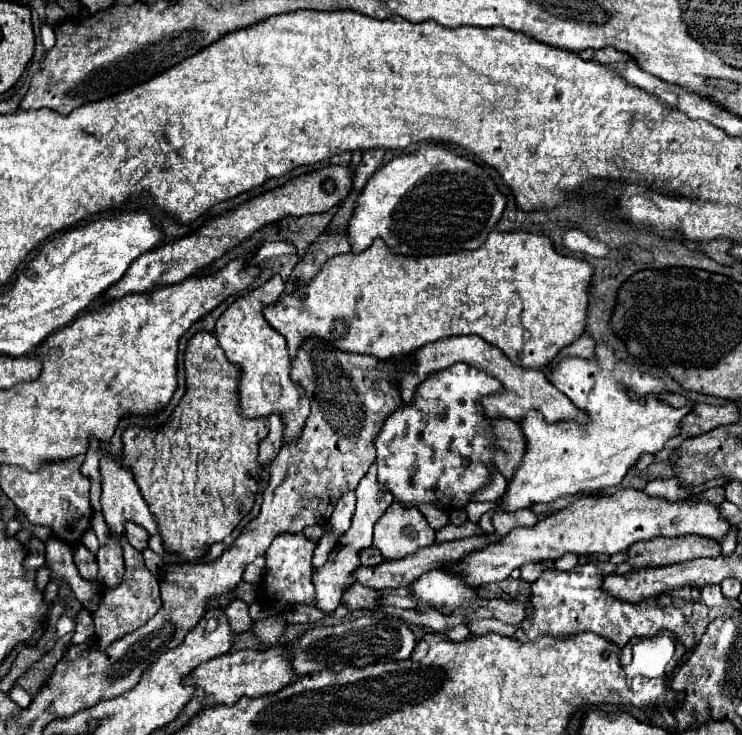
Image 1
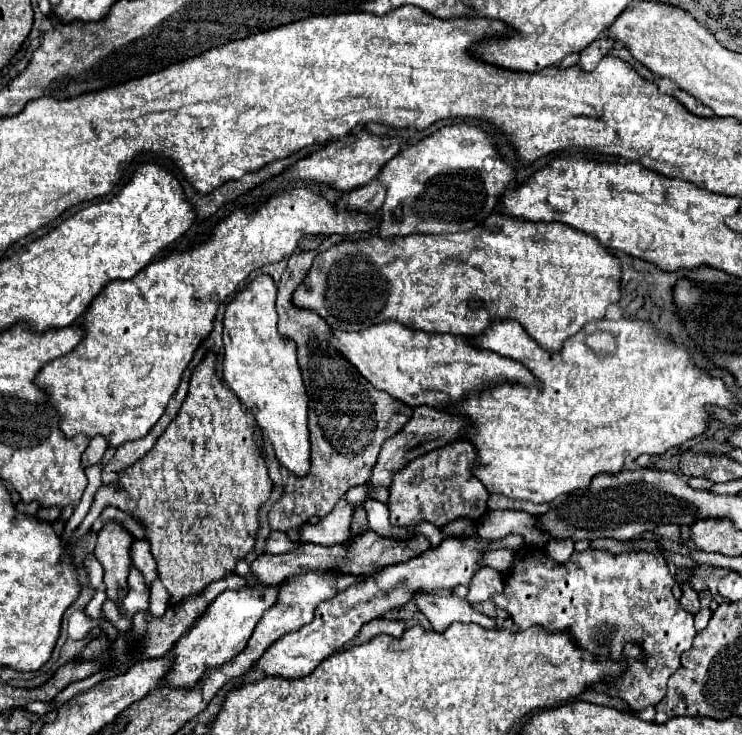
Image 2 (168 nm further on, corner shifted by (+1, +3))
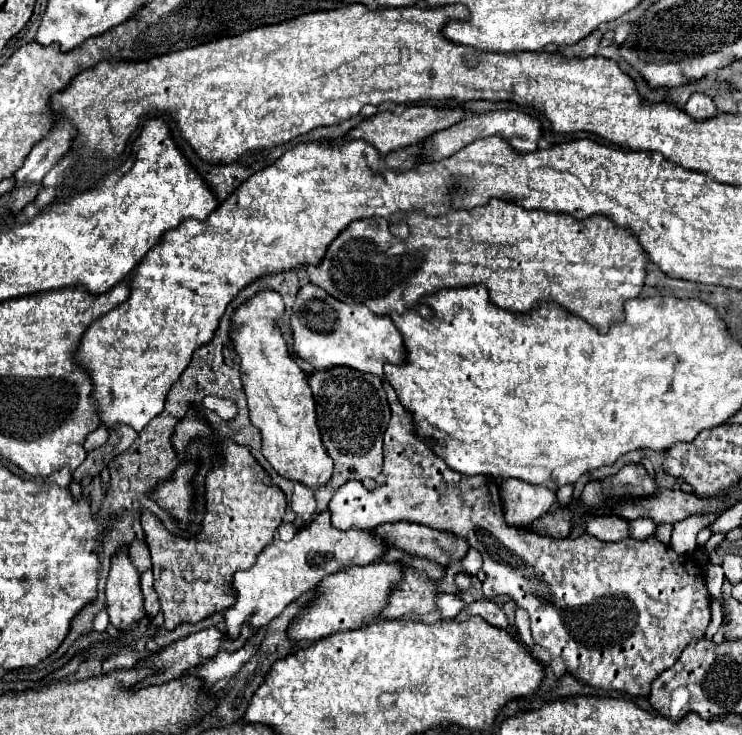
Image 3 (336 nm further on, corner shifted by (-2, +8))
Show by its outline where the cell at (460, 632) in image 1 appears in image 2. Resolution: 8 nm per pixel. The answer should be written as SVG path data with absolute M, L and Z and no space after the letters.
M419 592L419 594L413 594L411 600L415 600L419 612L427 616L427 620L431 622L435 632L445 632L447 626L453 622L479 624L481 628L497 626L491 618L475 612L467 600L461 600L461 598L453 596L451 592L441 592L441 594Z

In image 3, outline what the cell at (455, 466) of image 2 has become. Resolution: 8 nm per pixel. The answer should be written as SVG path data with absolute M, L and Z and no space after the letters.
M384 381L384 387L392 417L384 433L384 465L376 477L376 489L368 491L360 481L342 485L328 505L332 511L332 525L346 531L352 525L368 529L406 519L466 537L470 547L484 557L484 595L492 599L504 593L510 595L518 607L524 607L530 615L530 629L536 645L546 649L552 657L562 657L568 671L590 687L648 697L654 677L664 669L670 669L692 639L702 639L712 619L712 597L704 583L702 563L694 555L688 555L686 561L684 555L674 553L670 545L660 543L654 535L642 541L628 537L606 543L588 533L582 533L576 539L554 539L510 527L502 513L498 483L486 475L462 475L452 471L428 445L414 437L410 413L400 405L398 395L388 381Z

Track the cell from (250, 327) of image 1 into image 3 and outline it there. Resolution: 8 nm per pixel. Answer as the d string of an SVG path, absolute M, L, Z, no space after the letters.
M264 291L250 299L248 303L240 305L236 313L232 315L232 341L234 349L242 359L240 367L240 377L242 385L246 391L248 399L248 409L250 409L250 421L260 429L262 433L262 455L268 459L268 463L276 469L278 475L304 483L306 487L324 487L330 477L332 477L332 459L322 445L320 429L316 425L316 407L312 399L312 391L306 379L306 373L296 365L296 361L288 355L286 341L282 333L274 327L274 321L284 313L284 303L282 297L274 291Z

